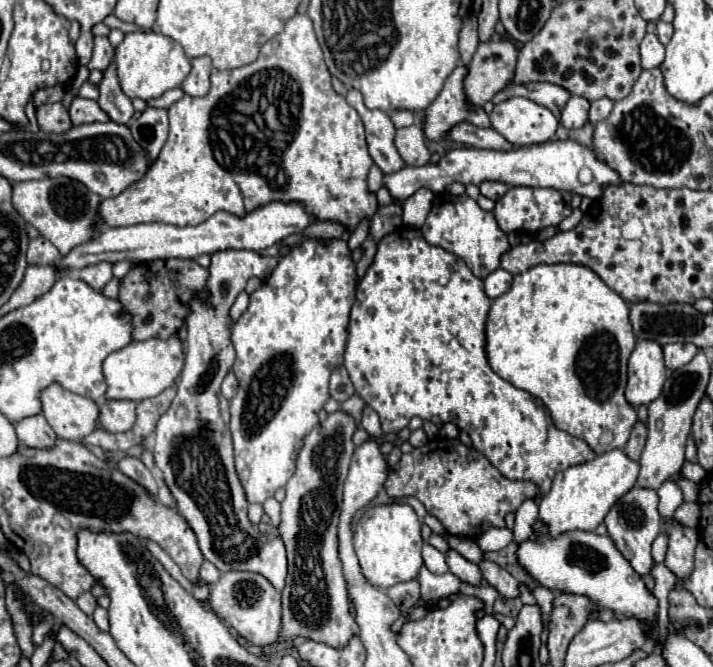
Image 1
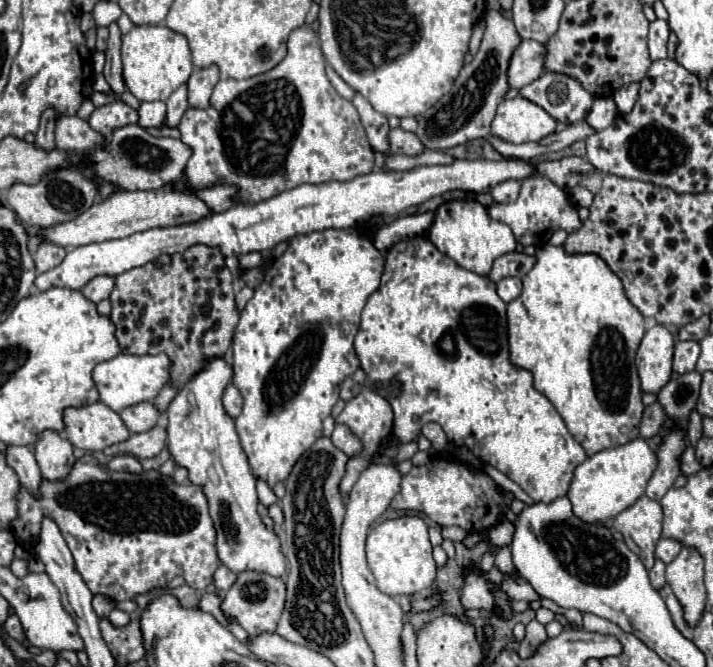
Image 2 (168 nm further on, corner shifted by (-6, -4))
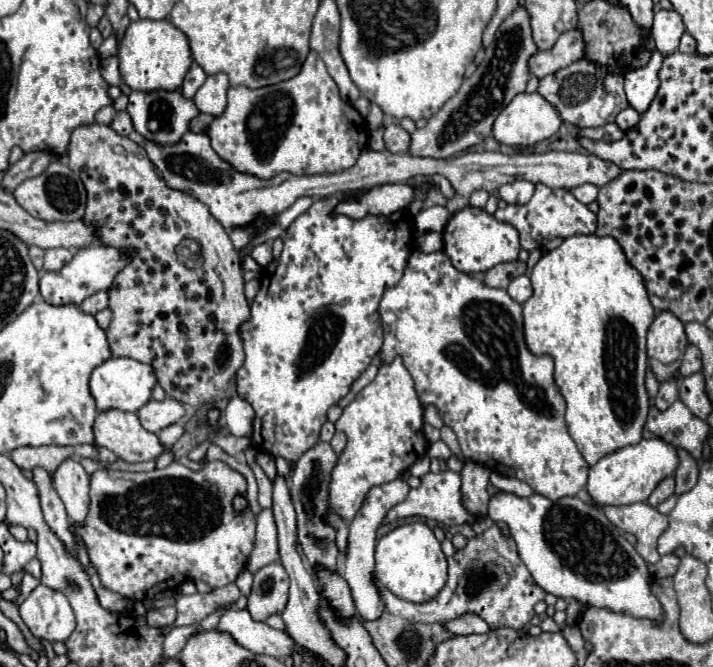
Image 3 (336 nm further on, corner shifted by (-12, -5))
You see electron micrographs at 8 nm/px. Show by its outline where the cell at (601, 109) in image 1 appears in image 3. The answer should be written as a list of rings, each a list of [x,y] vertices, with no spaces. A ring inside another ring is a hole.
[[[654,51],[652,59],[648,61],[646,67],[628,71],[624,77],[624,91],[628,97],[630,107],[634,107],[636,111],[644,113],[648,109],[648,105],[652,103],[656,91],[658,91],[658,69],[662,65],[662,55],[658,51]]]

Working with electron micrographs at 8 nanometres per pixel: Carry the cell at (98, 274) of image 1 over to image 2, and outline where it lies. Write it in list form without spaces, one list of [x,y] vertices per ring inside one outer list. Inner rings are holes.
[[[96,276],[94,280],[90,280],[90,282],[84,286],[82,294],[84,294],[90,302],[98,304],[100,300],[104,300],[104,298],[110,296],[112,288],[114,288],[114,278],[110,278],[110,276]]]

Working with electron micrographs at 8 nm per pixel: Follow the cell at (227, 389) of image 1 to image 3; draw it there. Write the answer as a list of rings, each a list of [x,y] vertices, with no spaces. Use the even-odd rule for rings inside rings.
[[[232,397],[224,409],[224,419],[226,419],[226,429],[234,437],[250,437],[252,433],[252,419],[254,419],[254,409],[244,401],[242,397]]]

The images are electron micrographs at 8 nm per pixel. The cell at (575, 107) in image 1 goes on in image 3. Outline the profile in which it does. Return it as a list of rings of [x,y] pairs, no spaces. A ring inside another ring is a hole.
[[[628,107],[628,109],[622,109],[622,111],[616,115],[616,125],[618,125],[620,129],[628,131],[628,129],[632,129],[632,127],[638,123],[638,119],[640,119],[640,113],[636,113],[632,107]]]

